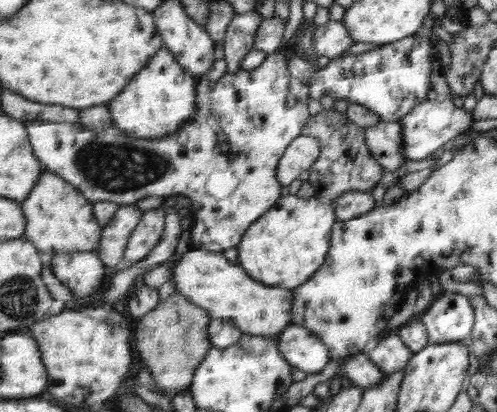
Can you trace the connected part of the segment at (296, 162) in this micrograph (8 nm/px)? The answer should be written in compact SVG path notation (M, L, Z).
M301 134L292 144L285 149L284 156L280 158L279 168L276 174L280 177L280 183L288 187L303 170L311 164L315 164L320 156L323 143L313 135Z

